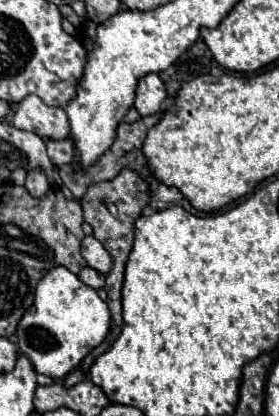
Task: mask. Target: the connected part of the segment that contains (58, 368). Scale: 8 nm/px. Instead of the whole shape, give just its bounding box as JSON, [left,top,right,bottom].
[16,265,110,379]

